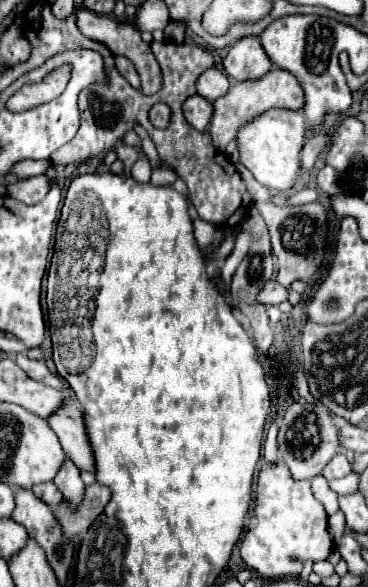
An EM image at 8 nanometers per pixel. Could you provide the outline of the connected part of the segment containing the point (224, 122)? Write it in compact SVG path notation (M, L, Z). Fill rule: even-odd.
M273 68L265 78L257 80L257 82L237 82L227 96L221 96L219 100L213 102L215 114L211 118L211 124L207 128L207 132L213 138L213 146L219 152L225 152L225 146L235 138L235 132L241 128L241 124L247 124L251 120L255 120L255 116L261 116L263 112L271 110L271 108L285 108L285 110L303 110L305 104L305 96L303 96L303 88L297 82L297 78L293 74L289 74L287 70L281 68Z

